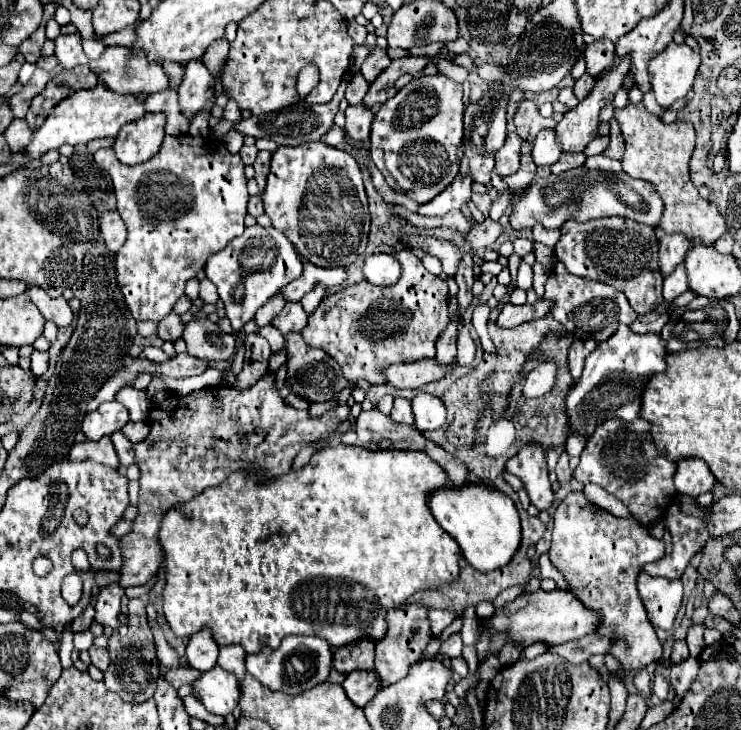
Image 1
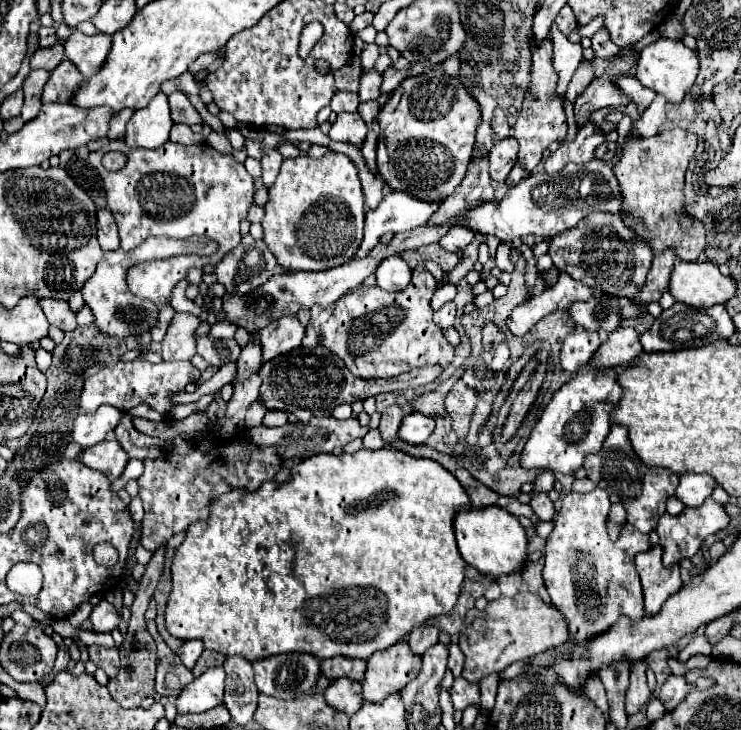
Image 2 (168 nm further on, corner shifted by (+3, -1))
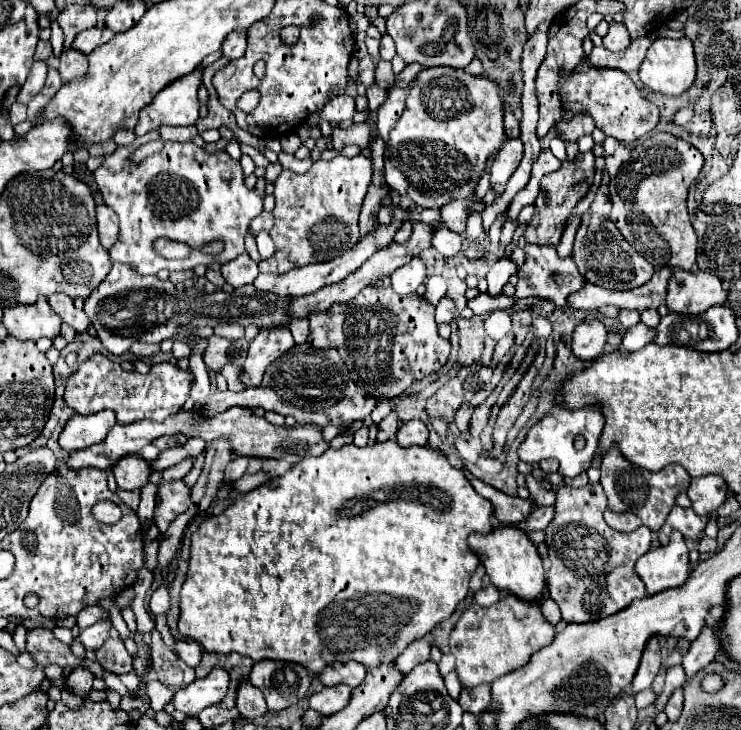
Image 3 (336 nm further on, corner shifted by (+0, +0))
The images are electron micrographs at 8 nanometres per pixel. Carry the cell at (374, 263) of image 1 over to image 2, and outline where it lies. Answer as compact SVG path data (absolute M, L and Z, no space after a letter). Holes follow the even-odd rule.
M389 256L385 258L385 262L377 266L375 278L377 278L379 288L387 292L397 292L409 284L411 268L407 266L405 260L401 260L401 256Z

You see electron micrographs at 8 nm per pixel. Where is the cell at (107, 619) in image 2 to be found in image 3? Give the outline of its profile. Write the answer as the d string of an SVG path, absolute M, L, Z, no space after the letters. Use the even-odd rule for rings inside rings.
M98 621L92 627L86 627L84 631L80 631L78 641L88 649L88 651L96 651L106 639L108 639L108 631L110 631L110 623L108 621Z

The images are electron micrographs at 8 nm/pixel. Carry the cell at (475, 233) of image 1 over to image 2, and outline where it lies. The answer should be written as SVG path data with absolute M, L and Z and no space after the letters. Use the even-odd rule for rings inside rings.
M455 226L451 228L443 238L441 238L441 246L449 252L459 252L463 250L467 244L471 244L473 240L479 240L479 242L485 242L485 234L477 234L475 230L469 230L469 228L463 228L463 226Z

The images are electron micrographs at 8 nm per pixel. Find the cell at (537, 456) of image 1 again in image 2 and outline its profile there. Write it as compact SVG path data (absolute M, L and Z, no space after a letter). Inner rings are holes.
M537 492L531 496L531 508L535 510L539 520L551 520L553 518L553 502L547 492Z

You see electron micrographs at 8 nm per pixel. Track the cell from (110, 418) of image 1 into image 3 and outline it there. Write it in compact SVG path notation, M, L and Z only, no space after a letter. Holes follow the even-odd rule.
M100 411L94 415L74 413L60 433L60 447L70 453L86 449L94 443L104 441L112 425L116 425L116 417L112 417L112 411Z

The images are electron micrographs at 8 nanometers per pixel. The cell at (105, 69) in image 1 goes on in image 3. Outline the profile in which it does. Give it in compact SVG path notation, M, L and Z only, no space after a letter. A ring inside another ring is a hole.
M94 27L94 29L88 29L88 31L78 33L78 37L76 37L76 41L74 41L72 47L88 55L88 53L92 53L98 45L108 43L112 37L114 37L114 33L112 33L108 27L104 27L104 29Z

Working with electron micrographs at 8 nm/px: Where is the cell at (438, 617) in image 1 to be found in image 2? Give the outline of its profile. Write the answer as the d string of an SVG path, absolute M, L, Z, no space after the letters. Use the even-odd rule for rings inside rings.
M425 624L415 626L407 638L407 642L415 654L423 654L429 646L437 644L437 640L439 640L439 630L435 626L425 626Z

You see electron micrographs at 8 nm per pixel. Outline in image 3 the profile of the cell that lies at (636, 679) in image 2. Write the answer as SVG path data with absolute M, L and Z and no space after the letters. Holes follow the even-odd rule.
M650 637L646 643L646 649L642 653L642 661L640 667L636 671L636 677L632 681L632 691L644 691L652 685L656 673L660 671L660 645L658 645L658 637Z

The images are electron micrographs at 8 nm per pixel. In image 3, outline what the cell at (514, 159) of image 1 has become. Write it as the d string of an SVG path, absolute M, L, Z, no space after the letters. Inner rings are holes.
M508 139L504 143L504 149L500 149L500 153L496 155L490 169L490 185L496 195L504 193L504 187L512 177L512 173L516 171L516 167L520 165L520 161L522 161L522 141Z

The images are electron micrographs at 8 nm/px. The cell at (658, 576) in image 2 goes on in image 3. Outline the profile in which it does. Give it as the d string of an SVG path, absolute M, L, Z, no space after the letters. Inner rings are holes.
M672 531L666 547L650 549L636 561L636 573L648 593L680 587L688 579L688 547L682 533Z

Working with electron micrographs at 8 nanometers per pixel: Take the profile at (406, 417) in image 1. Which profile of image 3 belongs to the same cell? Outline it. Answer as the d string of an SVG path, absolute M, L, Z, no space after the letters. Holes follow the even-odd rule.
M390 413L382 419L382 423L378 425L378 435L376 435L376 441L388 441L388 439L394 439L396 437L396 431L398 431L398 417L396 413Z

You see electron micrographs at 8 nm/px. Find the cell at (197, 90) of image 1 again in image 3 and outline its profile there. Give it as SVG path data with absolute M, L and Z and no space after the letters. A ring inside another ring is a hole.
M234 29L228 35L228 41L224 41L224 45L222 45L224 57L228 57L230 61L242 57L244 51L246 51L246 45L248 45L246 39L248 39L248 31L246 29Z

